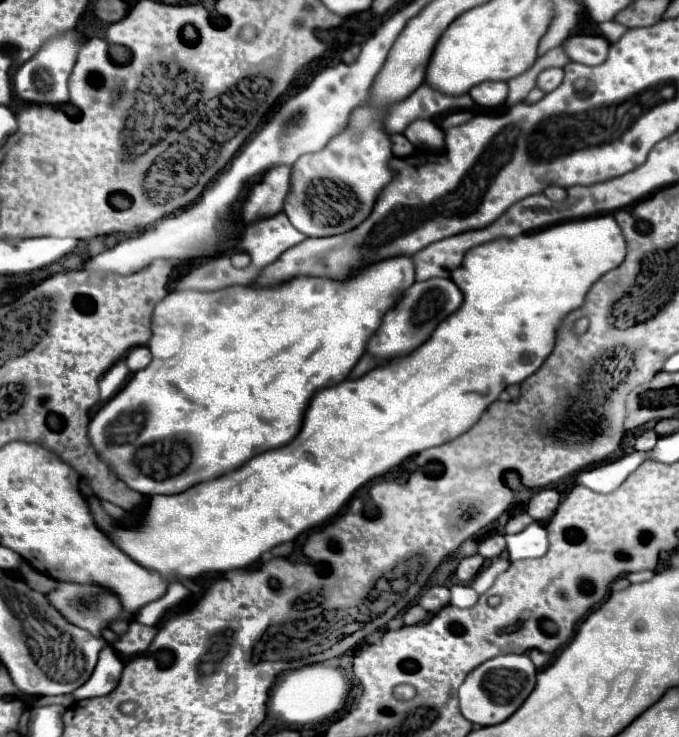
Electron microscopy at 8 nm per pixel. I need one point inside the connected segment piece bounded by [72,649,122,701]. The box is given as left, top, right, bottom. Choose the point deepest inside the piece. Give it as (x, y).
(107, 674)

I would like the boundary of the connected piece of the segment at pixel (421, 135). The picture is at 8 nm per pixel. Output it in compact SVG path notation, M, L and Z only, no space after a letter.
M428 119L412 121L404 131L404 137L408 137L408 141L416 145L416 149L428 149L432 153L440 153L440 149L444 149L442 129Z

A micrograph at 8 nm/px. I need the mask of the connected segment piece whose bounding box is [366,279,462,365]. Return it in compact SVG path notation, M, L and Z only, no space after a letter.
M428 279L414 283L404 291L402 299L384 315L380 329L368 341L366 351L378 359L380 365L388 363L392 357L402 357L418 349L436 329L436 325L452 315L462 305L462 293L452 279Z

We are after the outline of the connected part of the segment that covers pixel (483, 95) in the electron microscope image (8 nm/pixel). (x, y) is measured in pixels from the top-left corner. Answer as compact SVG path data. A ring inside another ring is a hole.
M502 81L480 83L470 91L470 97L480 107L500 107L500 105L504 105L504 101L508 97L508 83L502 83Z

